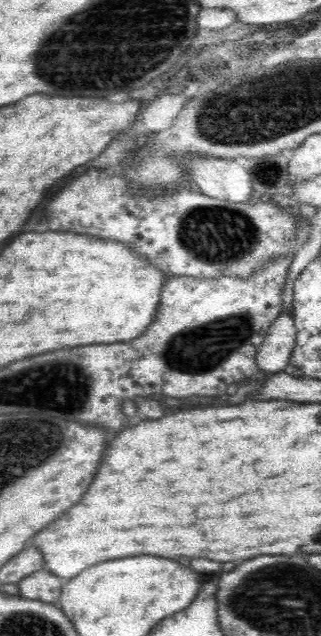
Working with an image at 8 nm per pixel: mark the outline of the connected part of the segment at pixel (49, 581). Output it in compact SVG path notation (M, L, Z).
M42 570L25 576L16 584L19 595L23 598L38 600L44 603L56 603L61 595L65 580L54 576L53 572Z

